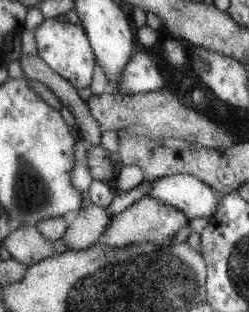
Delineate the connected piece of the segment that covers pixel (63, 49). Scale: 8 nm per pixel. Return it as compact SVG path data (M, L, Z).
M45 19L35 30L37 56L43 60L58 76L61 76L73 89L79 90L90 86L95 60L85 30L57 19Z

